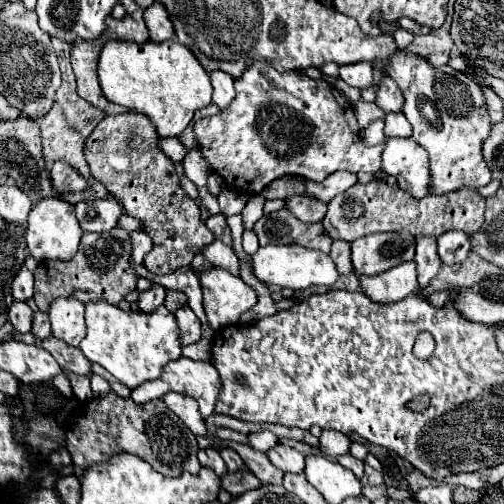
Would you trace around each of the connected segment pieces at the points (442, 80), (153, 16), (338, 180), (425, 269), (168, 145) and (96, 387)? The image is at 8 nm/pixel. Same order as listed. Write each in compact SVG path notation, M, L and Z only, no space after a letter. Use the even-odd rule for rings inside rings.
M395 53L387 59L387 77L393 77L403 91L403 115L413 127L413 141L419 143L431 161L433 193L451 193L461 187L483 187L491 181L491 173L481 157L481 141L489 135L491 121L485 117L481 87L457 73L449 65L433 67L413 53Z
M155 1L151 7L147 7L145 13L143 13L143 19L145 19L145 25L149 29L151 41L161 43L161 41L175 37L173 23L169 21L169 15L167 15L167 9L165 9L163 3Z
M337 171L333 175L329 175L321 185L311 183L311 181L305 181L309 193L313 193L323 203L329 203L335 195L345 193L355 183L357 183L357 175L351 173L351 171Z
M427 235L417 237L417 253L413 261L417 265L418 289L425 289L429 281L439 273L439 267L441 267L441 259L437 257L435 237L427 237Z
M159 137L159 147L165 151L165 155L169 155L169 159L173 163L181 163L181 159L185 157L187 149L179 143L179 139L173 139L173 137Z
M93 375L91 377L91 389L93 389L93 395L107 395L109 393L109 383L103 379L103 377L99 377L99 375Z

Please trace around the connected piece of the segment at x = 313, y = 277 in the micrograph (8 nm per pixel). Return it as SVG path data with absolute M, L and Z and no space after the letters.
M265 245L259 247L259 251L253 255L253 269L259 281L263 283L275 283L279 287L289 287L289 289L307 289L311 285L325 285L331 287L339 273L335 269L335 263L331 261L329 255L309 249L303 245Z

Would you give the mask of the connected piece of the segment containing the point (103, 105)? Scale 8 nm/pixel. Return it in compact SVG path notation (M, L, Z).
M115 29L111 33L113 33L113 37L109 37L105 33L93 41L75 39L73 47L71 47L71 65L73 65L73 73L77 77L77 93L91 105L105 111L107 115L119 115L119 113L127 113L127 111L105 99L105 95L101 93L101 87L99 87L99 79L97 79L97 59L99 59L101 47L103 47L97 41L115 39Z

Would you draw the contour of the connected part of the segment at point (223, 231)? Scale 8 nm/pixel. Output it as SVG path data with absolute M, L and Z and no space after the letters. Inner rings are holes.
M211 215L207 221L205 221L205 225L215 233L215 237L217 239L221 239L225 245L231 245L233 241L231 241L231 229L229 229L229 225L227 225L227 221L225 221L225 217L223 215Z

